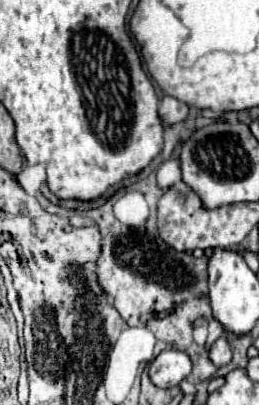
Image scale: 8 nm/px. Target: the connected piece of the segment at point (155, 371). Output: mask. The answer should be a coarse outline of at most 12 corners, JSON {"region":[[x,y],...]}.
{"region":[[161,351],[149,365],[155,387],[169,389],[191,373],[191,359]]}

